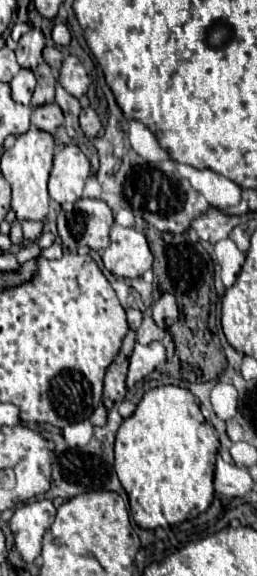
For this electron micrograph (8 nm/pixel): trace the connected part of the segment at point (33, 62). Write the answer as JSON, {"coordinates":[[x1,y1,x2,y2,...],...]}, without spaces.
{"coordinates":[[38,27,22,35,16,47,16,59,20,67,34,69,38,65,38,59,42,57,42,49,44,49,44,33]]}

